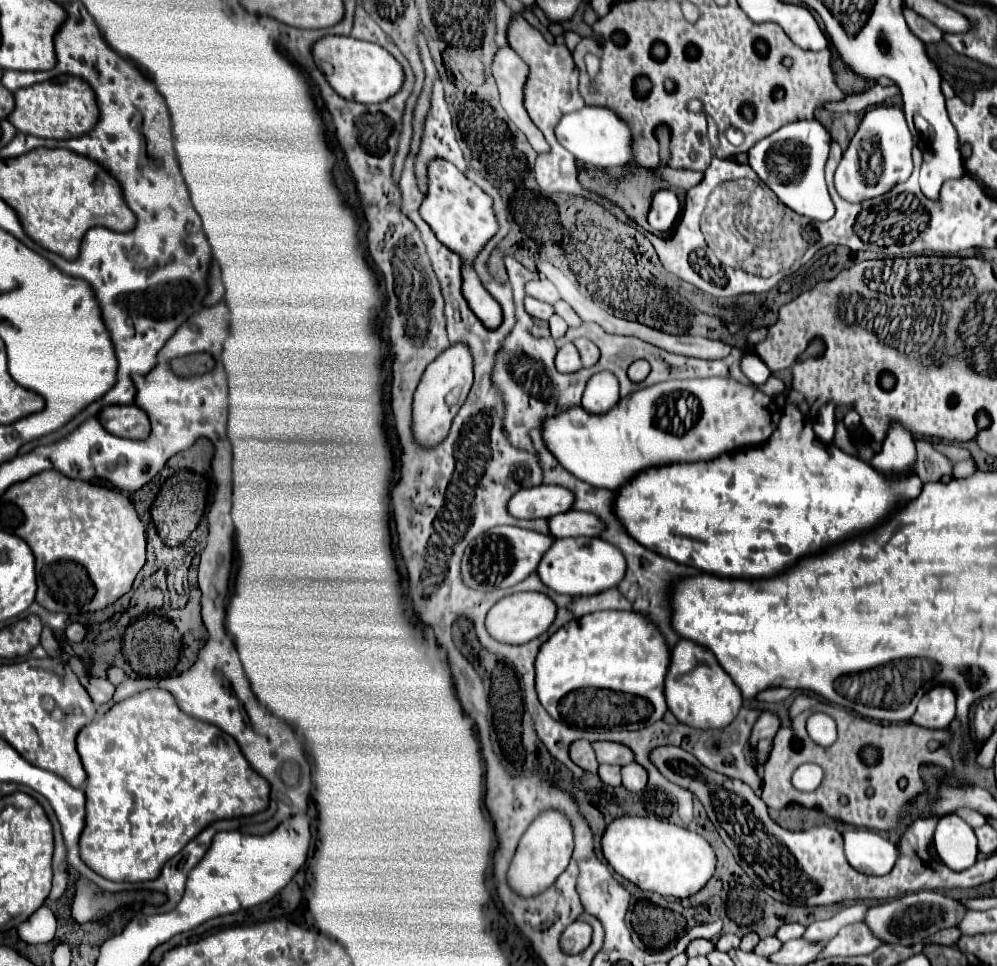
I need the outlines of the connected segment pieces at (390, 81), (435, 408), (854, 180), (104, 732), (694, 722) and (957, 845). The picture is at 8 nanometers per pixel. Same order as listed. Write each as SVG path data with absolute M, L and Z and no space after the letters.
M330 35L318 41L312 53L318 69L326 75L334 91L344 99L352 99L360 103L382 103L394 97L404 83L402 65L384 47L376 43L360 41L354 37Z
M462 341L452 343L426 367L414 393L414 435L420 443L436 445L444 439L444 435L448 435L448 427L472 387L472 367L474 359L470 347Z
M870 107L834 173L834 187L838 195L850 203L860 203L864 199L884 195L884 191L904 183L912 173L912 147L912 133L900 107Z
M146 689L116 703L104 717L78 733L78 753L88 773L84 787L86 827L80 837L80 855L92 871L112 881L156 879L164 863L210 823L254 815L270 803L270 783L250 767L236 739L186 715L166 689Z
M680 639L680 643L672 649L664 695L668 709L676 715L676 719L698 729L722 729L734 721L738 709L742 707L740 689L720 667L714 653L690 639Z
M942 817L934 831L934 847L940 861L952 871L964 871L976 863L978 841L968 823L960 817Z

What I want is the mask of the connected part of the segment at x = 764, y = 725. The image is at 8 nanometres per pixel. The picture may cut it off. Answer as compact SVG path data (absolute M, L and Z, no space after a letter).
M762 711L752 729L752 737L750 737L752 747L756 747L756 743L764 737L774 737L778 729L780 729L780 717L772 711Z

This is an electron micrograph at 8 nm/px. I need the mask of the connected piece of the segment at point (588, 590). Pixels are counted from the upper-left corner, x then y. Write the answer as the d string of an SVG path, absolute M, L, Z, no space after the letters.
M576 537L556 539L556 545L548 549L548 555L540 561L538 575L542 583L556 593L564 595L594 595L616 587L626 573L626 561L622 551L600 537Z

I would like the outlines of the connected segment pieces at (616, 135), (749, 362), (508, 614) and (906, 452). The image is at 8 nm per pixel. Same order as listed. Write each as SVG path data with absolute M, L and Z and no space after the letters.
M584 107L573 115L564 115L555 127L555 134L562 147L566 147L576 159L592 167L624 167L632 163L632 131L628 123L614 111L604 107Z
M752 353L744 355L744 363L740 367L750 381L768 381L770 377L770 369L764 365L764 361Z
M524 591L524 593L512 593L508 597L502 597L486 615L486 629L488 633L502 641L502 643L526 643L548 631L548 627L556 619L556 603L538 591Z
M898 421L890 423L892 431L888 431L882 451L874 455L872 467L886 475L896 475L896 473L910 473L912 465L916 461L916 449L914 449L914 439L906 431L906 427Z

